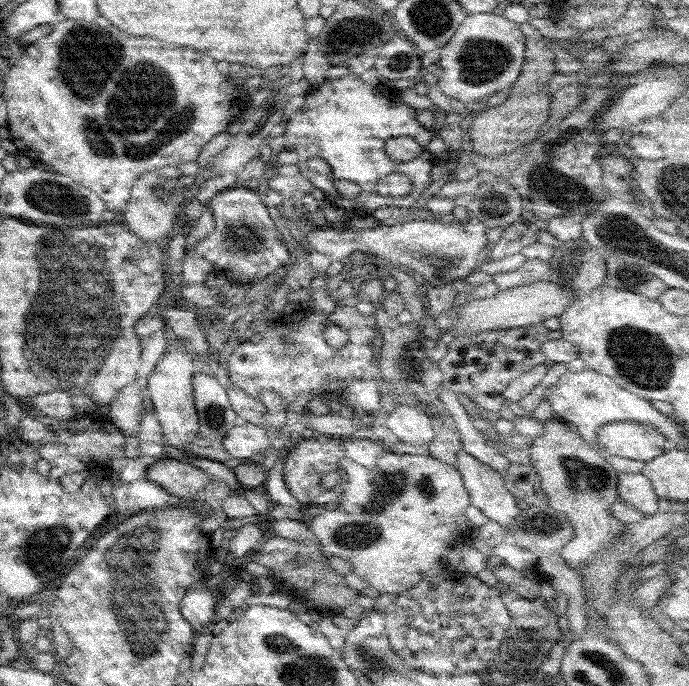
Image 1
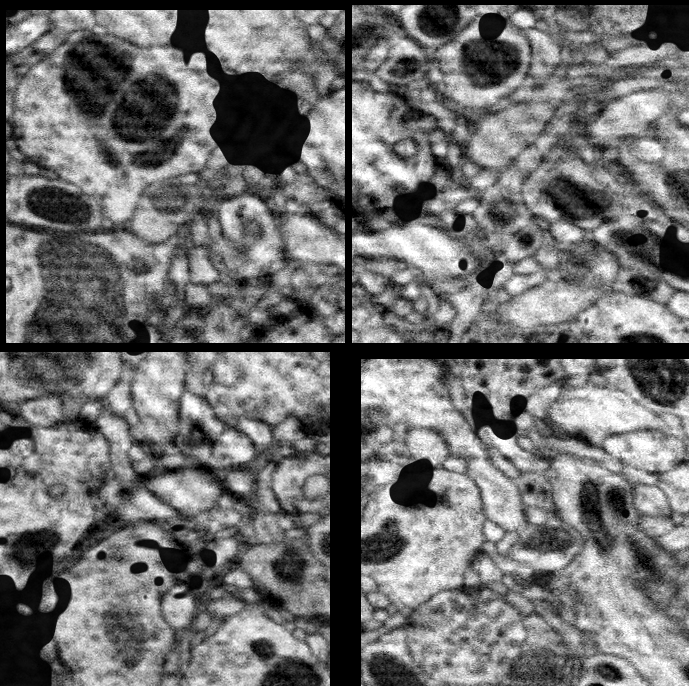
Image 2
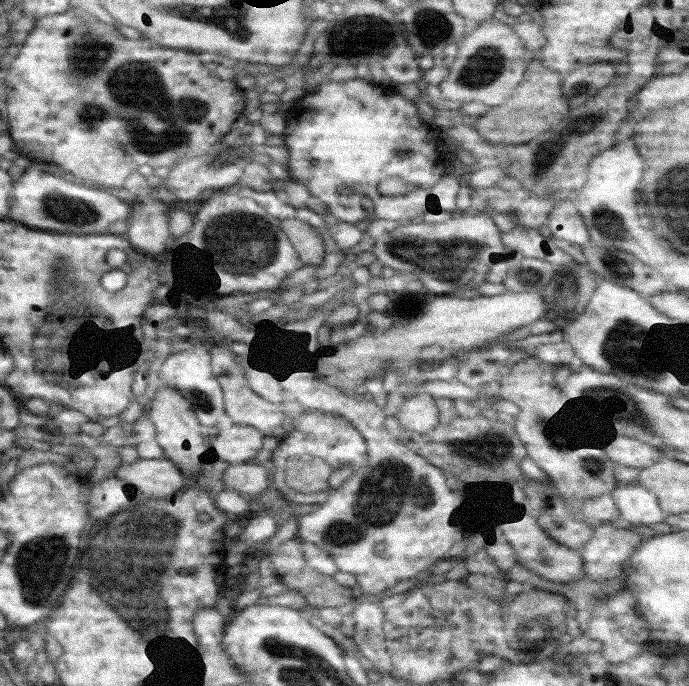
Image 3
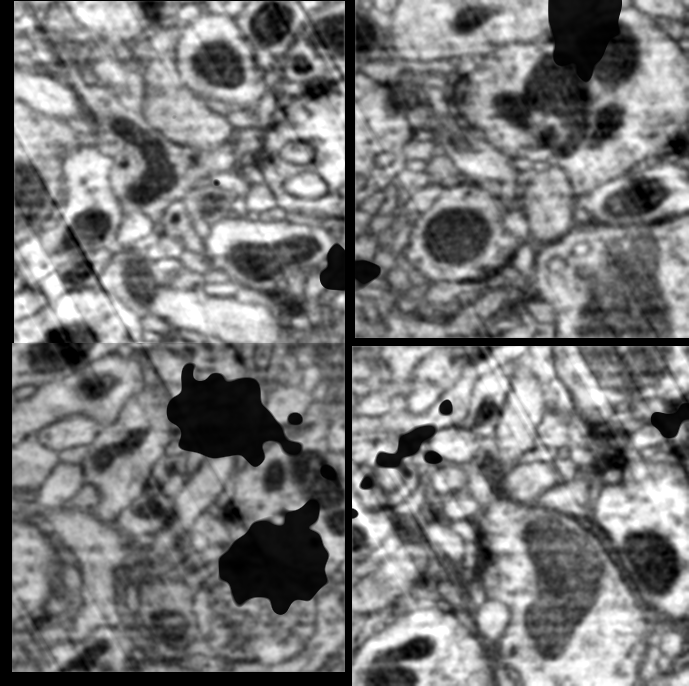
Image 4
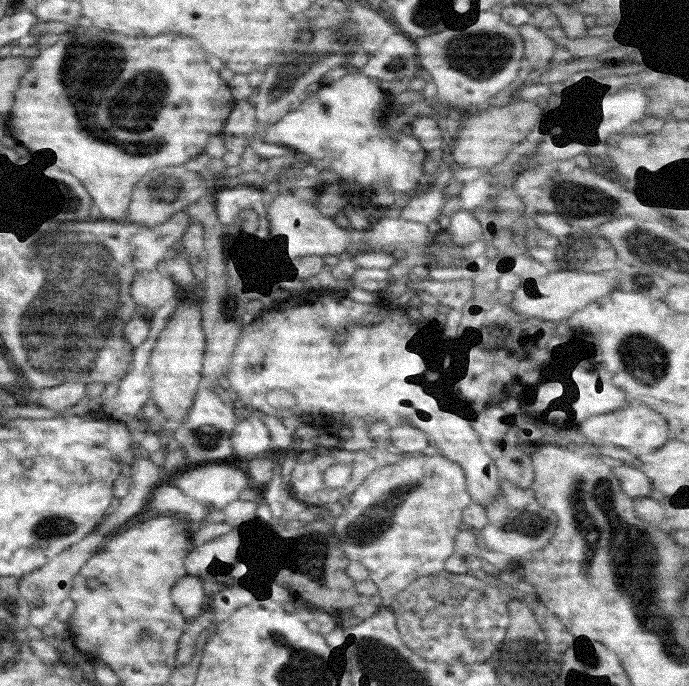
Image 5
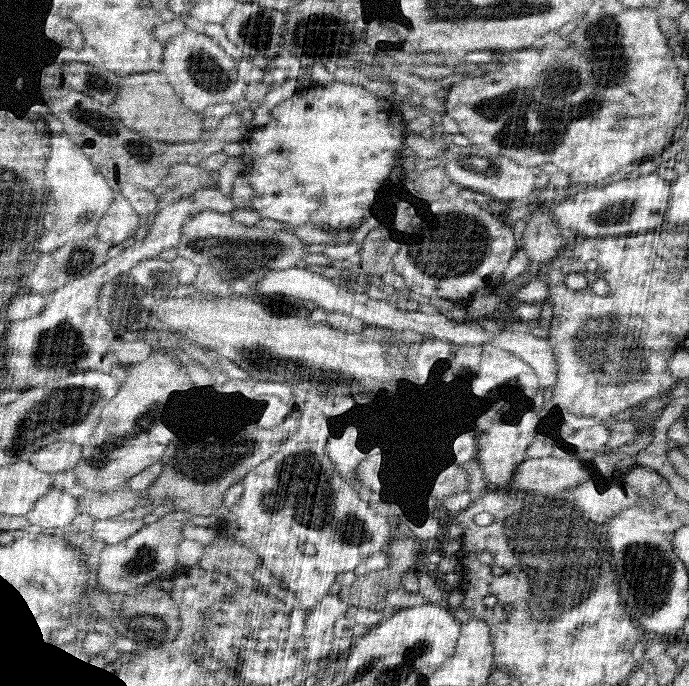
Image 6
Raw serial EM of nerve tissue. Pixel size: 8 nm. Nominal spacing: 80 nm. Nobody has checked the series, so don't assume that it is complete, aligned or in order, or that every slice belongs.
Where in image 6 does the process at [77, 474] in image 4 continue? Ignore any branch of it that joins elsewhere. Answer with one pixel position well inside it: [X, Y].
[57, 508]

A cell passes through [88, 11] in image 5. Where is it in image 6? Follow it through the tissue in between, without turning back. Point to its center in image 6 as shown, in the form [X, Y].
[446, 2]

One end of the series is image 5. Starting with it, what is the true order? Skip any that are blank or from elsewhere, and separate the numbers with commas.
5, 2, 1, 4, 3, 6

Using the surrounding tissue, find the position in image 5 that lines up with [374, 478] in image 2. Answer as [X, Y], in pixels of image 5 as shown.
[358, 463]

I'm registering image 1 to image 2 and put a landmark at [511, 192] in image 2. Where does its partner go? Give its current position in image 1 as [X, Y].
[504, 188]

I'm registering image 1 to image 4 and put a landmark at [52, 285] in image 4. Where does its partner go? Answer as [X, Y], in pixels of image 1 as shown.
[650, 285]

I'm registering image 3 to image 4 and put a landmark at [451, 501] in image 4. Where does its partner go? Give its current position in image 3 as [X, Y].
[244, 498]

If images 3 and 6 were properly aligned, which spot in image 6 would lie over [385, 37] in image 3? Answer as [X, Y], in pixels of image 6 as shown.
[303, 37]

